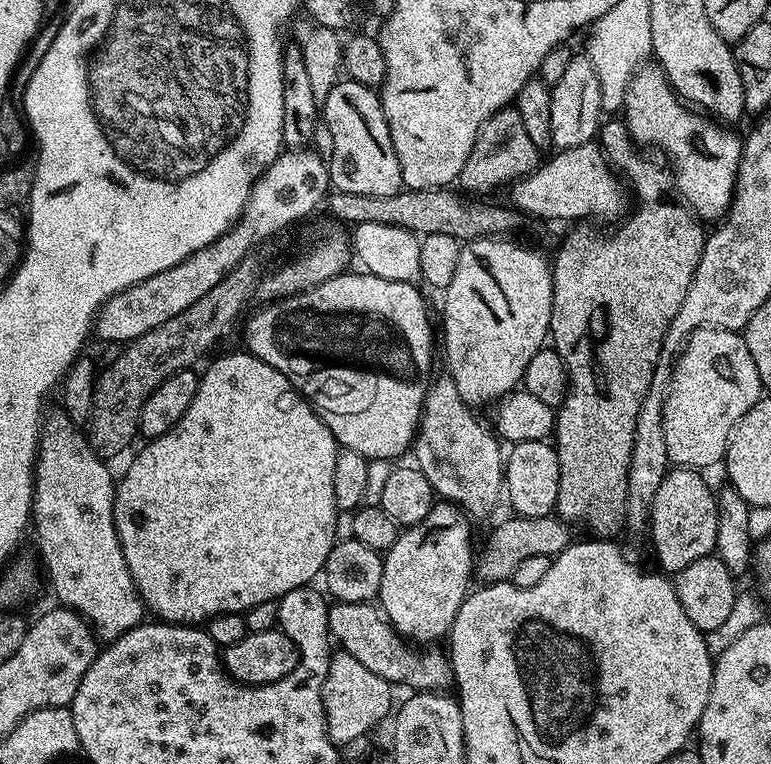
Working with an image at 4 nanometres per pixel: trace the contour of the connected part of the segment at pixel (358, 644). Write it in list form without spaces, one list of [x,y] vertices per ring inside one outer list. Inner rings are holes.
[[[333,603],[328,609],[328,634],[343,651],[358,658],[366,670],[378,674],[378,678],[393,686],[405,684],[408,690],[417,692],[442,692],[453,687],[452,663],[448,661],[447,651],[440,649],[439,652],[436,646],[421,650],[406,642],[385,620],[375,603]]]

